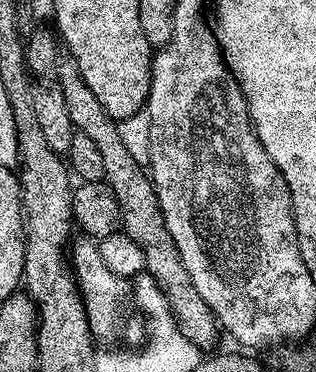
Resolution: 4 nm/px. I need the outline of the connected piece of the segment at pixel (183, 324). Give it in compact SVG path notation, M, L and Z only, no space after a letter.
M66 62L60 65L59 87L67 102L67 114L71 114L74 129L87 134L87 138L95 142L99 155L103 158L104 181L111 186L111 190L115 190L115 198L121 211L121 228L135 242L139 242L139 250L143 250L145 259L145 271L149 272L151 278L155 278L155 282L161 287L179 330L196 348L208 350L217 340L219 325L207 302L199 298L199 290L195 290L187 270L181 265L175 238L171 238L165 225L150 173L139 162L135 162L135 158L131 158L117 129L118 121L111 119L107 110L99 106L99 98L91 94L91 86L83 82L76 64Z

